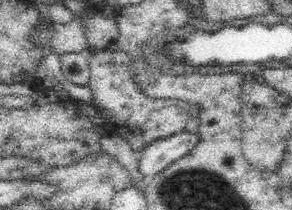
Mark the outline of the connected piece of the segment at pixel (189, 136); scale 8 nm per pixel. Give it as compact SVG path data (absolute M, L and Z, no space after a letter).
M182 131L164 139L155 140L143 150L138 160L140 172L145 177L154 177L180 157L188 155L199 143L197 133Z

